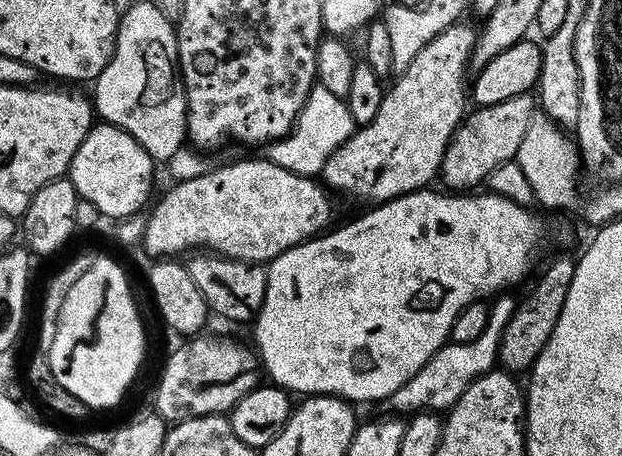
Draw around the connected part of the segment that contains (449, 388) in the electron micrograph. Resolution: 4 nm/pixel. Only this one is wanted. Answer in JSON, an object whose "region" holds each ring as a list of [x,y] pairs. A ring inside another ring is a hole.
{"region":[[[499,294],[494,297],[493,303],[487,314],[485,330],[481,330],[481,334],[477,334],[473,342],[464,344],[448,342],[437,349],[433,358],[429,358],[429,362],[425,362],[425,366],[421,366],[421,370],[417,370],[417,374],[413,374],[413,378],[409,378],[405,386],[401,386],[401,390],[397,390],[389,397],[389,404],[392,404],[399,412],[407,412],[406,414],[424,410],[439,414],[453,407],[457,398],[465,394],[465,390],[472,382],[492,371],[499,359],[499,343],[503,328],[515,312],[517,300],[516,297],[511,297],[511,294]]]}

